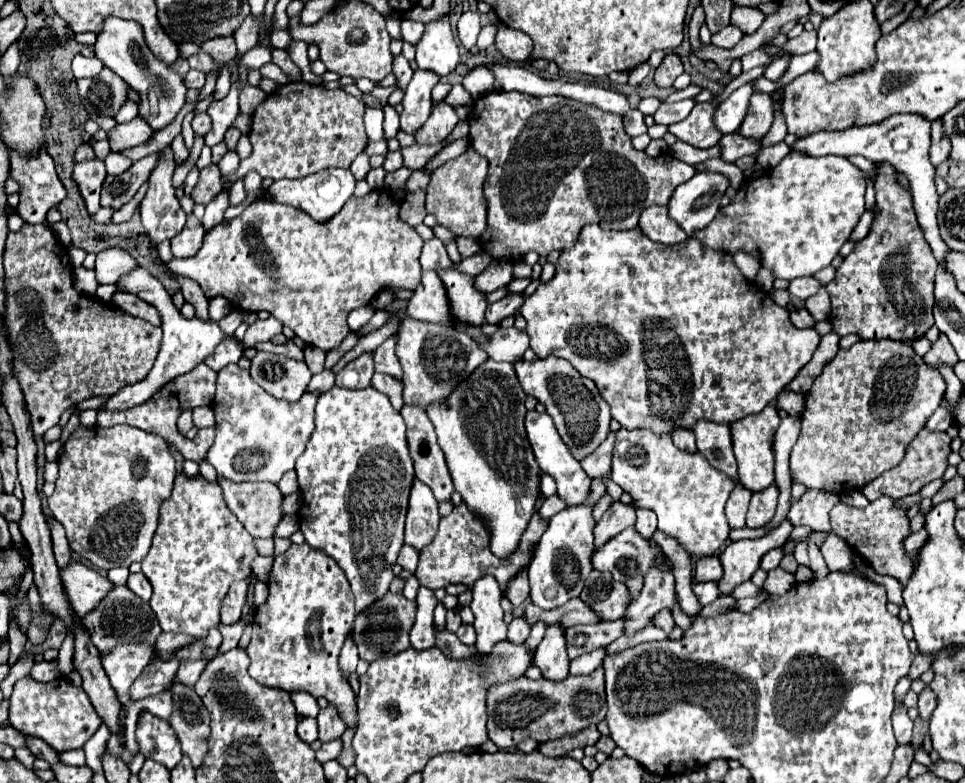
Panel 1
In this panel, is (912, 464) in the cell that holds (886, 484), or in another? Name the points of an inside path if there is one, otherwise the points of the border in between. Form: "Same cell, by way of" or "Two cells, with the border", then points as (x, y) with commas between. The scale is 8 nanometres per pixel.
Same cell, by way of (901, 473)

